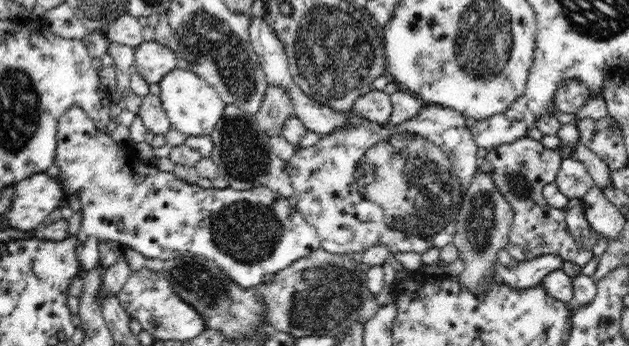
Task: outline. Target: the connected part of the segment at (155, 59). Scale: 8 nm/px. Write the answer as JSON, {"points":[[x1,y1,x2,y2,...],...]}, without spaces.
{"points":[[154,40,146,41,134,47,134,71,147,84,158,81,171,69,177,67,175,52,167,44,159,44]]}

